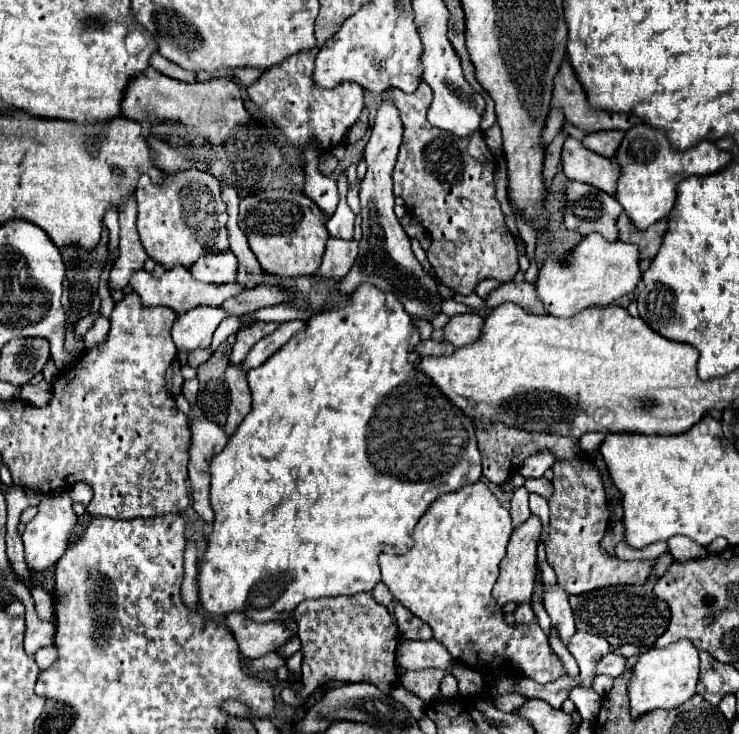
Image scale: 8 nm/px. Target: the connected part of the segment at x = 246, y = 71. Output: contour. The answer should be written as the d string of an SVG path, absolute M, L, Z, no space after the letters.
M240 67L240 69L232 69L232 73L234 73L234 79L242 85L242 87L248 87L248 85L252 85L256 79L258 79L258 75L262 73L260 69L252 69L252 67Z

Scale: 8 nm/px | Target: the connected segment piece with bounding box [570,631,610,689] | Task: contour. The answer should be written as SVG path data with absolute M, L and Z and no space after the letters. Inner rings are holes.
M578 631L572 637L570 653L572 653L572 657L576 659L576 663L580 667L580 681L582 681L580 687L590 689L592 681L594 681L594 675L596 675L596 663L604 655L610 653L610 645L604 639L600 639L598 635Z

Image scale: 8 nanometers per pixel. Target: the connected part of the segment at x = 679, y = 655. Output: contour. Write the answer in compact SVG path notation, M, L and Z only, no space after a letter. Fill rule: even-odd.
M680 639L664 649L652 647L644 655L640 655L638 663L632 669L632 681L628 685L630 691L630 713L632 717L638 717L642 713L648 713L652 709L672 709L688 701L692 695L696 695L696 685L700 679L700 659L698 649L688 641Z

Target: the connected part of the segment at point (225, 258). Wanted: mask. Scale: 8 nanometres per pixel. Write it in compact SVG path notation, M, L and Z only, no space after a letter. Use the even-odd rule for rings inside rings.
M232 251L204 253L188 271L202 283L232 283L236 281L236 257Z

